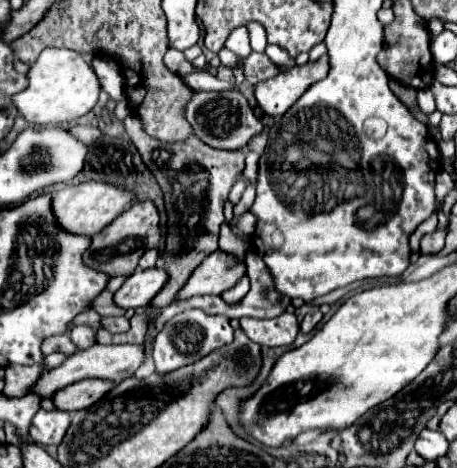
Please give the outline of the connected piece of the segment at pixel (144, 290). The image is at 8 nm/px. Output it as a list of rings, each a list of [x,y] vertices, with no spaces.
[[[137,268],[123,282],[123,286],[113,294],[113,302],[123,310],[143,308],[163,288],[165,282],[167,282],[165,270],[159,270],[159,268],[141,270],[141,268]]]

